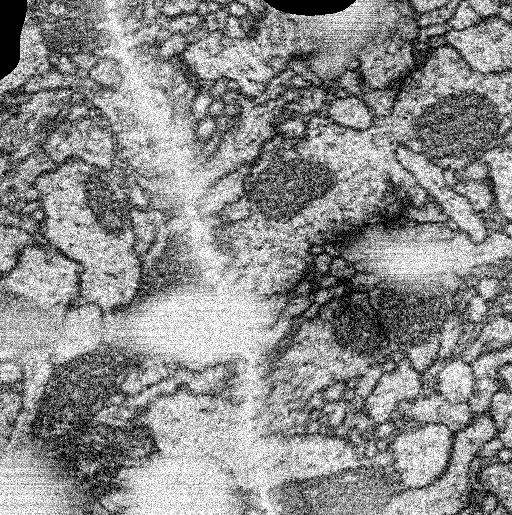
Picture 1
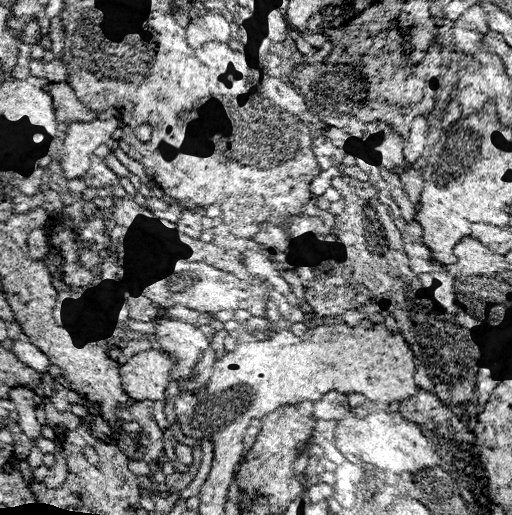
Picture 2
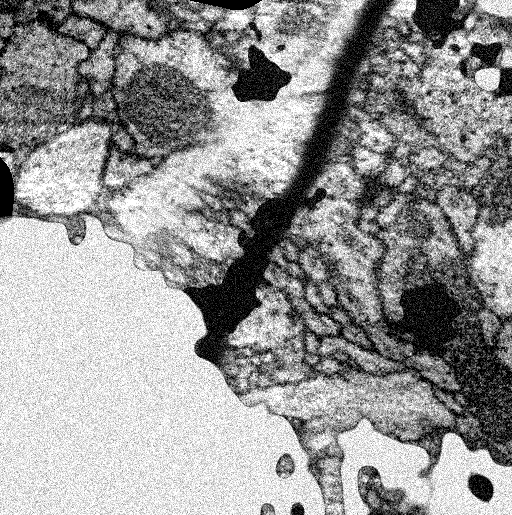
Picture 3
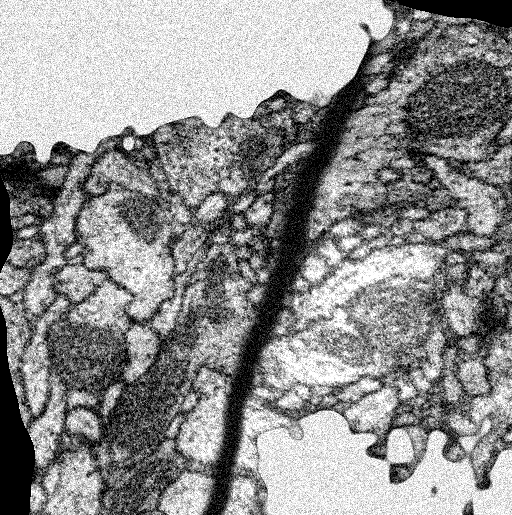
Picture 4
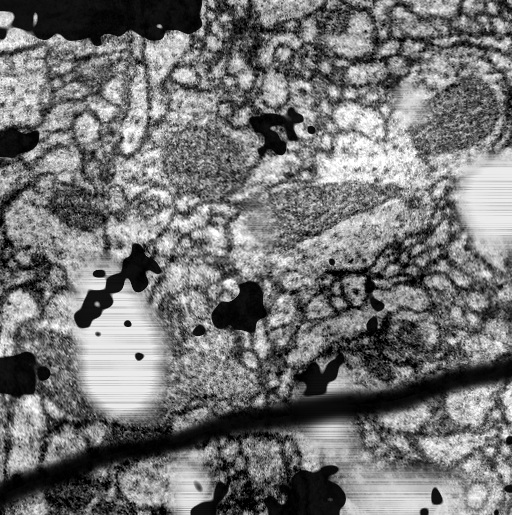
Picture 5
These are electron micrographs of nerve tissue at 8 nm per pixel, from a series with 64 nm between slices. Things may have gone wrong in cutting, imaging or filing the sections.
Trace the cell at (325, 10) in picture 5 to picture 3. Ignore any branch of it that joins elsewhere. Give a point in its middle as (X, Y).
(277, 39)

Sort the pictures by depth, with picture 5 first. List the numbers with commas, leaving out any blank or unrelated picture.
5, 2, 4, 3, 1

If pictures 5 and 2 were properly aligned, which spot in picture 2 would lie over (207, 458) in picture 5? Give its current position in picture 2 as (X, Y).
(347, 412)

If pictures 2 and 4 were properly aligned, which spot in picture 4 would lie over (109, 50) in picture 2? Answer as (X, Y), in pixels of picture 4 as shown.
(465, 107)

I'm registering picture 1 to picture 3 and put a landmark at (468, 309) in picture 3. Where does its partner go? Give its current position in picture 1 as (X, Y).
(139, 300)

